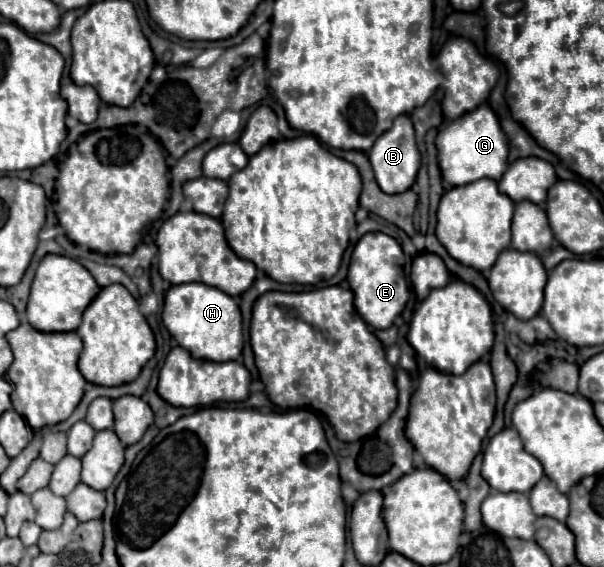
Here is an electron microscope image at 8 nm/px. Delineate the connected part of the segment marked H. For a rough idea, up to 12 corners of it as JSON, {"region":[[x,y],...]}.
{"region":[[200,282],[166,292],[162,322],[194,358],[238,360],[242,314]]}

